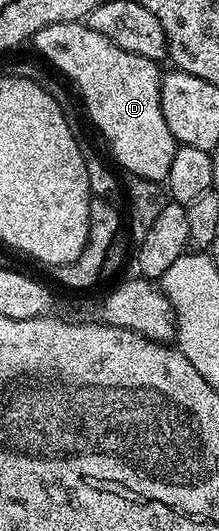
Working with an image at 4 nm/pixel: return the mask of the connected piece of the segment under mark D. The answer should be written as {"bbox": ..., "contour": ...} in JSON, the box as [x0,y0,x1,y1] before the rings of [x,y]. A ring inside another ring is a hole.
{"bbox":[30,20,178,182],"contour":[[[75,20],[42,26],[30,44],[57,68],[55,71],[61,77],[69,76],[76,83],[93,126],[104,135],[113,158],[125,168],[125,173],[157,182],[167,181],[178,145],[174,134],[170,134],[170,126],[166,126],[160,105],[161,65],[142,58],[142,54],[122,50],[122,46],[110,42],[110,38],[98,34],[98,30]]]}

